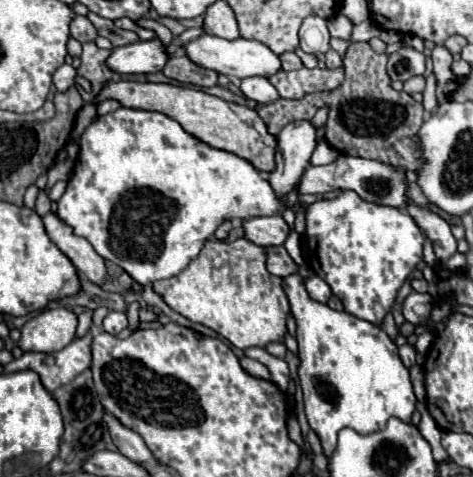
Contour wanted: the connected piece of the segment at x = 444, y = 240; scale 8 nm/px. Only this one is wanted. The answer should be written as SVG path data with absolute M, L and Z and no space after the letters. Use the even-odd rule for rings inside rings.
M409 205L407 213L415 219L415 223L423 229L423 233L433 241L435 247L435 255L439 257L439 261L445 261L449 257L455 255L457 251L457 241L451 233L451 227L447 225L447 221L443 221L437 213L433 211L425 211L419 209L417 205Z

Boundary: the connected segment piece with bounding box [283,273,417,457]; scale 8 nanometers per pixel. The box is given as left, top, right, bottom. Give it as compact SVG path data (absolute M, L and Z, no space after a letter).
M295 273L283 279L283 289L291 303L291 313L297 321L297 343L299 343L299 383L303 389L303 405L305 415L309 421L309 427L319 435L323 453L327 457L333 455L337 447L337 433L343 427L351 427L357 433L375 433L381 431L389 417L399 417L405 423L411 423L411 417L415 413L417 397L413 393L411 377L407 367L401 363L401 357L397 353L397 345L391 341L391 337L379 327L365 319L359 319L355 315L349 315L347 311L335 311L325 303L313 301L303 285L303 279Z

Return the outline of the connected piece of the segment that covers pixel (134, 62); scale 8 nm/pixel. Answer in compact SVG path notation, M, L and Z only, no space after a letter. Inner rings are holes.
M159 39L139 41L113 49L105 63L111 71L119 75L147 75L161 71L167 63L167 55Z

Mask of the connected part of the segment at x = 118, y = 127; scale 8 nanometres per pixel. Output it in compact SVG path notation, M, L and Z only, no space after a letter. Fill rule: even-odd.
M119 107L117 111L113 113L107 113L107 115L101 115L97 117L87 129L85 133L81 135L79 139L79 157L77 157L77 163L75 163L75 169L73 169L73 175L71 179L67 181L67 189L63 193L63 197L59 199L59 217L65 225L69 225L73 229L75 235L87 239L93 249L107 261L123 267L133 281L141 283L141 285L151 285L153 281L157 279L167 279L167 277L175 277L179 275L193 257L199 255L199 251L203 249L205 241L213 237L215 229L223 223L223 221L233 221L233 219L239 219L239 221L249 221L253 217L267 217L267 215L277 215L281 211L287 209L287 201L283 197L279 197L273 189L271 189L271 183L263 177L263 173L259 169L255 169L247 159L235 155L235 153L229 153L229 151L223 151L223 149L215 149L207 143L203 143L201 139L197 139L195 135L187 133L175 119L163 115L163 113L153 113L153 111L139 111L139 109L129 109L129 107Z

